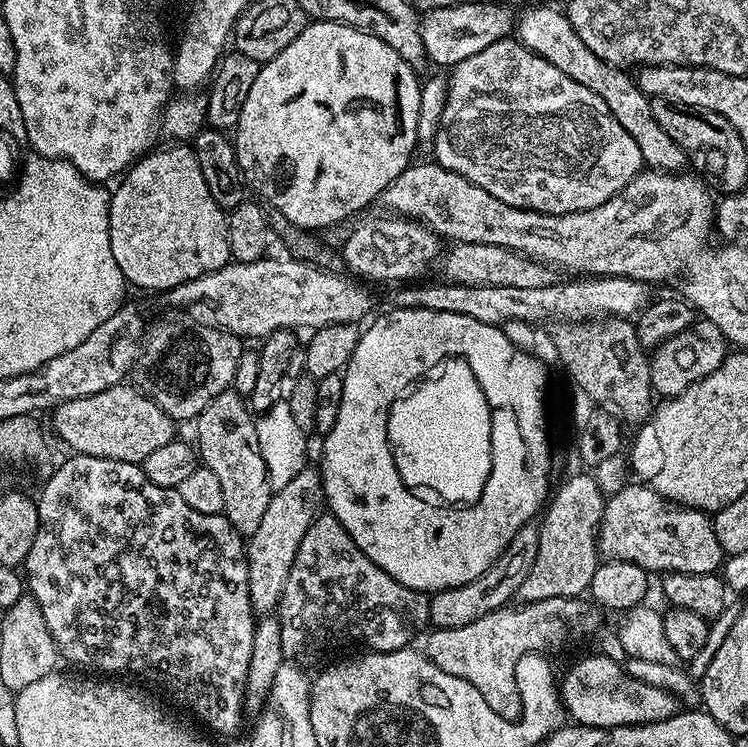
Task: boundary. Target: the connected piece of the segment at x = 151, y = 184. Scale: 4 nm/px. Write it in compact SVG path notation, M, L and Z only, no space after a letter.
M184 142L171 146L173 148L164 148L161 152L149 151L123 173L121 184L111 193L108 211L110 250L125 281L131 287L133 284L136 288L161 294L167 294L202 274L225 268L232 260L225 209L214 202L206 187L206 178L202 178L202 166L198 166L195 151Z

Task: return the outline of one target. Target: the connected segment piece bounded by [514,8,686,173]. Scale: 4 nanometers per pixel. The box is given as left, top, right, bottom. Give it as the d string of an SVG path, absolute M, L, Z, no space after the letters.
M532 8L529 12L520 12L515 21L514 36L523 48L529 48L534 54L546 58L546 62L558 66L562 74L574 78L574 82L582 82L586 90L594 90L594 94L598 94L598 98L610 106L610 114L618 118L622 130L634 138L649 169L679 173L683 169L680 167L685 167L683 150L674 142L674 138L670 138L670 134L666 134L666 130L662 130L662 126L658 126L649 96L638 87L631 75L627 76L629 73L625 69L598 58L598 54L594 54L594 50L590 50L590 46L586 46L578 34L574 34L574 26L570 26L567 15L561 9L559 12L556 8Z

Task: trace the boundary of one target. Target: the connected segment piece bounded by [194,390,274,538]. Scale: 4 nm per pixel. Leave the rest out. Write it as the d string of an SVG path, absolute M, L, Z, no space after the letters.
M235 390L218 394L218 398L214 398L200 411L194 427L194 444L198 449L199 459L203 467L214 470L214 475L222 486L223 516L235 526L241 536L252 536L266 515L266 506L270 506L274 489L268 481L266 462L262 462L256 421L245 397L238 395Z

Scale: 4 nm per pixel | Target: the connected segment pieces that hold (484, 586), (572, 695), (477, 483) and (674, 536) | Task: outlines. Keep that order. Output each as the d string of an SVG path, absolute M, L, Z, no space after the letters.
M529 522L510 538L506 550L486 571L474 582L466 582L466 586L447 588L441 592L431 593L428 602L428 619L432 628L453 628L466 626L470 622L478 622L482 614L496 612L509 603L511 596L520 591L522 582L526 582L526 574L530 574L530 566L534 566L534 558L538 558L538 542L540 541L540 524Z
M588 656L585 660L578 661L562 676L558 687L565 713L571 719L573 716L576 724L585 724L588 728L617 728L662 722L675 716L678 711L678 700L671 692L631 677L619 663L616 665L608 656Z
M448 358L443 363L444 369L437 376L429 375L427 378L421 379L411 391L401 395L399 400L392 403L392 409L388 411L388 445L392 447L392 457L396 463L400 481L404 485L413 490L423 490L425 493L433 492L437 496L437 498L435 497L437 501L445 500L445 502L440 502L448 506L467 506L475 504L482 494L482 490L486 486L486 478L492 469L492 409L489 408L486 398L482 394L482 386L478 386L478 378L474 378L474 370L470 370L470 366L465 360Z
M635 482L620 488L604 501L596 547L604 560L634 562L649 574L689 572L695 576L715 573L723 565L726 553L718 546L712 516L698 508L686 508L663 500L647 483Z

